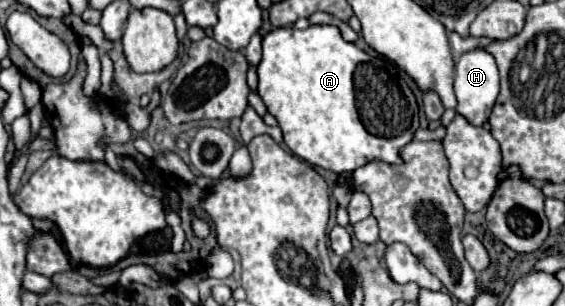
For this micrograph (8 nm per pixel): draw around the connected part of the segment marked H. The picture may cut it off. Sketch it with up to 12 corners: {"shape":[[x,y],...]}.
{"shape":[[485,49],[455,65],[457,113],[481,127],[499,95]]}

